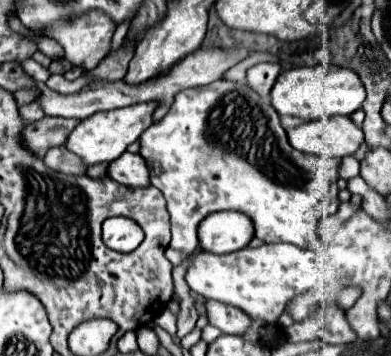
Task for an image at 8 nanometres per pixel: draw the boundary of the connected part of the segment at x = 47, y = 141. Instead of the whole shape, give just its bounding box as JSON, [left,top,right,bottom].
[22,117,78,157]

